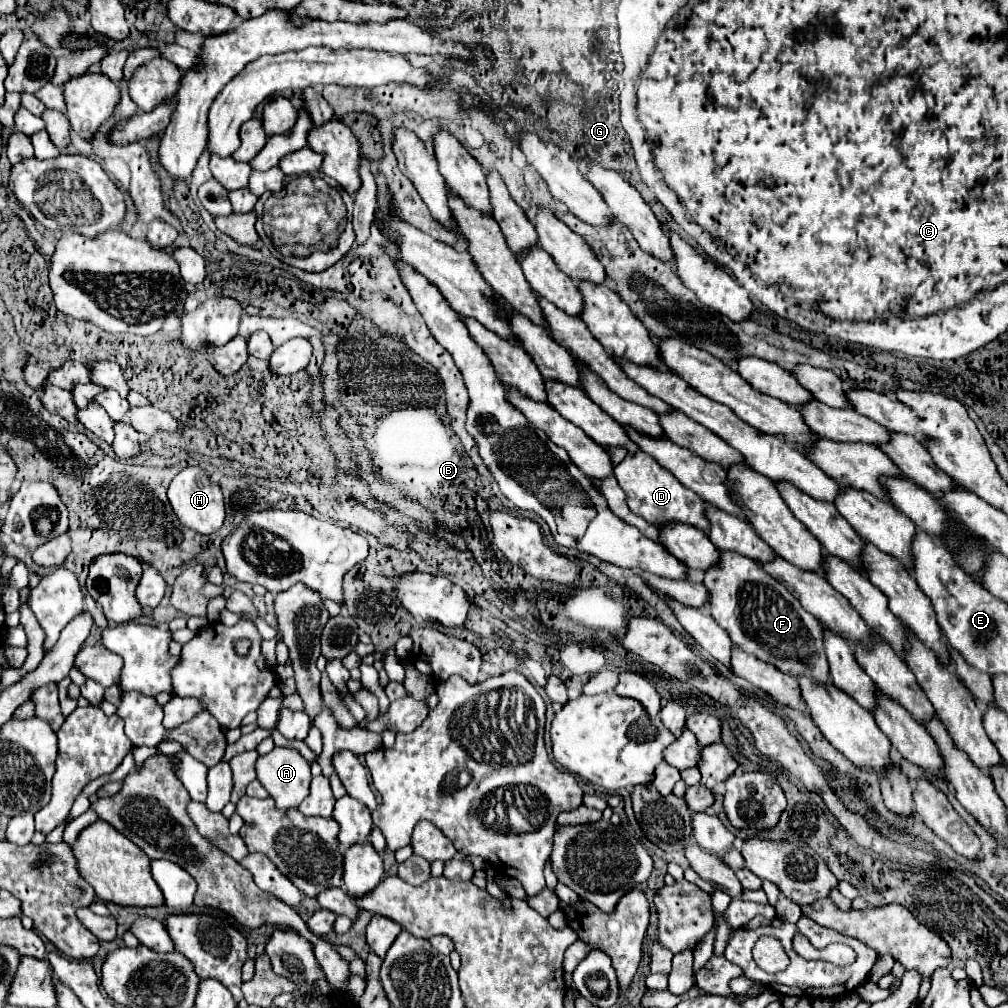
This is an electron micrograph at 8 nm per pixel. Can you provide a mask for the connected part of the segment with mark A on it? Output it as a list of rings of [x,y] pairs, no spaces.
[[[274,747],[268,755],[258,757],[256,775],[276,801],[276,809],[298,807],[310,793],[310,763],[296,749]]]

